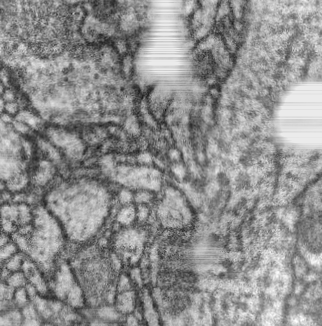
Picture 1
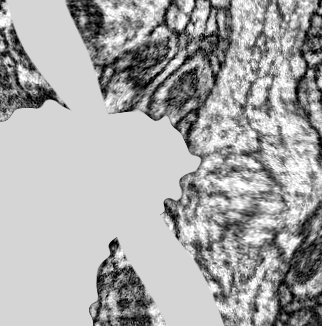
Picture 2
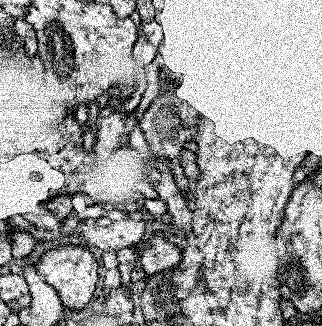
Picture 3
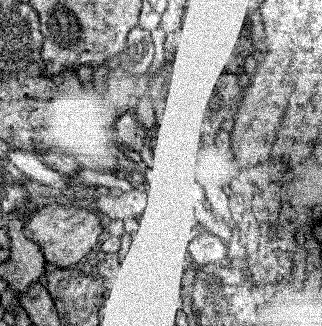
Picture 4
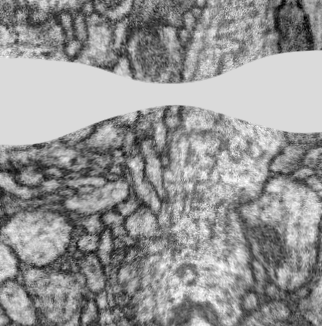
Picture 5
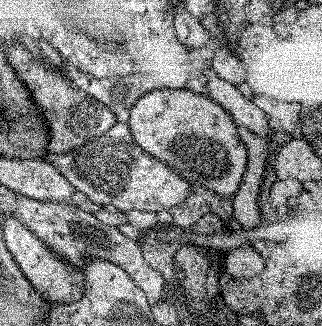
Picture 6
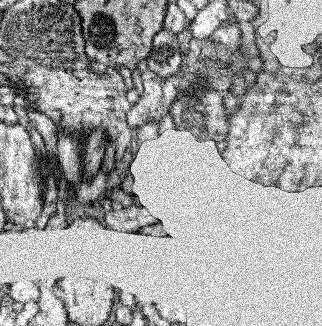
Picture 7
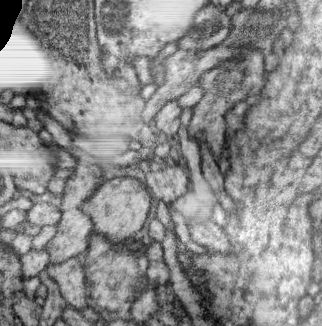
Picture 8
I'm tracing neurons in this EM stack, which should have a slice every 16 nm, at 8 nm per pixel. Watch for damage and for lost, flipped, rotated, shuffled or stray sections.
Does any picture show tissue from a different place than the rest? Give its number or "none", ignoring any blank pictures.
6

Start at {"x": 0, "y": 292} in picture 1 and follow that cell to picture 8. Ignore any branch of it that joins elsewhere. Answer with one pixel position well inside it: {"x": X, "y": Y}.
{"x": 27, "y": 309}

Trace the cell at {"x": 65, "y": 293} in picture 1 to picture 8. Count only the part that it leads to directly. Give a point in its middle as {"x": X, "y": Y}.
{"x": 69, "y": 276}

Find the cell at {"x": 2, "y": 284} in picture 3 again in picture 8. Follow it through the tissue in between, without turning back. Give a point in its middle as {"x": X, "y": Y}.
{"x": 41, "y": 215}

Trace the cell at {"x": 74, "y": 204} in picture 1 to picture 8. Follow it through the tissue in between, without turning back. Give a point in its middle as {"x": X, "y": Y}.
{"x": 123, "y": 203}

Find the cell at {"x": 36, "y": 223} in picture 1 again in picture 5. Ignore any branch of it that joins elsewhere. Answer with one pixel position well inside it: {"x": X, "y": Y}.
{"x": 0, "y": 266}

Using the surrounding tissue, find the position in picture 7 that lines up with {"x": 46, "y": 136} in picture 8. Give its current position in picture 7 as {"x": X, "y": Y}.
{"x": 37, "y": 140}

